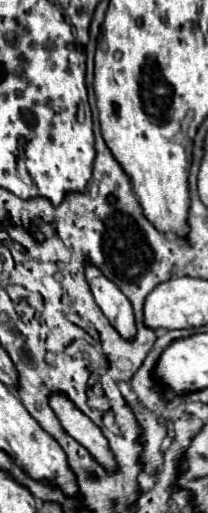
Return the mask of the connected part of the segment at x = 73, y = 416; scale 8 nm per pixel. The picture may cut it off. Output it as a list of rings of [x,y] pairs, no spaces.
[[[54,394],[50,398],[50,406],[56,412],[62,428],[76,440],[80,442],[90,456],[94,456],[94,460],[98,460],[98,464],[102,468],[106,468],[106,472],[114,472],[114,468],[118,468],[114,454],[110,452],[108,440],[104,438],[102,430],[88,418],[84,416],[68,398],[64,398],[62,394]]]

